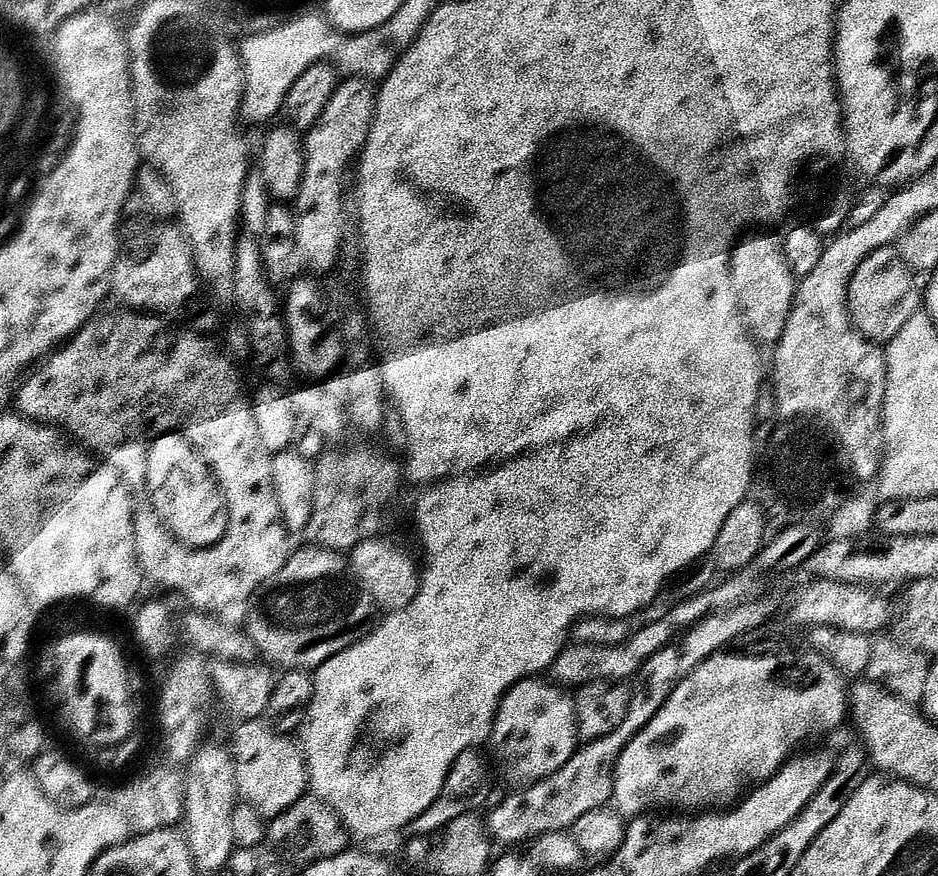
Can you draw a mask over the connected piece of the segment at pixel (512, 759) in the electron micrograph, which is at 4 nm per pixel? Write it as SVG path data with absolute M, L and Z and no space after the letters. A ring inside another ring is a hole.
M544 678L520 680L500 700L492 723L490 760L494 772L512 790L543 785L576 753L576 701L563 687Z

